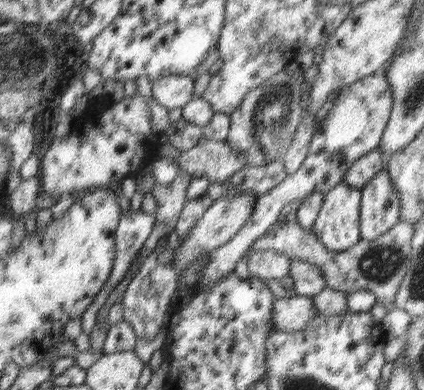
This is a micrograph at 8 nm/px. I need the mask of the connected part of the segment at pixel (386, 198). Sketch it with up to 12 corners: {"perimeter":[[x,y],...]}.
{"perimeter":[[385,165],[361,194],[360,238],[400,222],[399,195]]}

